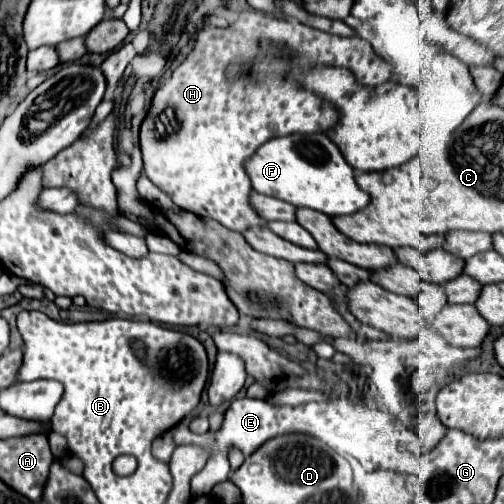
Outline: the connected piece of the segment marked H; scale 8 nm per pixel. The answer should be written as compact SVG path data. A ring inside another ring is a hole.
M241 12L237 22L227 28L203 24L193 38L193 50L171 76L159 84L151 108L141 122L139 146L143 172L159 190L171 196L173 204L197 216L213 218L237 232L251 226L265 226L265 220L249 206L251 180L245 174L243 160L271 138L325 132L339 120L331 104L325 104L319 96L313 96L313 92L285 78L289 60L263 58L257 40L287 44L297 54L295 60L303 66L329 64L349 68L355 72L357 82L367 86L377 86L393 78L391 66L373 52L367 40L327 34L295 18L277 20L263 12ZM253 58L261 58L261 62L255 64L257 80L225 80L225 66L229 62Z

